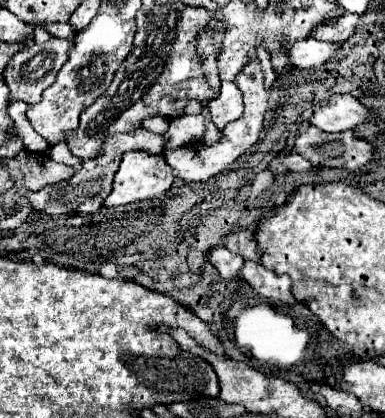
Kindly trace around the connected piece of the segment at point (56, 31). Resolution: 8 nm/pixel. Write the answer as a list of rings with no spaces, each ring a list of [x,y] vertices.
[[[52,23],[48,25],[48,33],[52,33],[54,37],[72,37],[74,29],[68,23]]]

